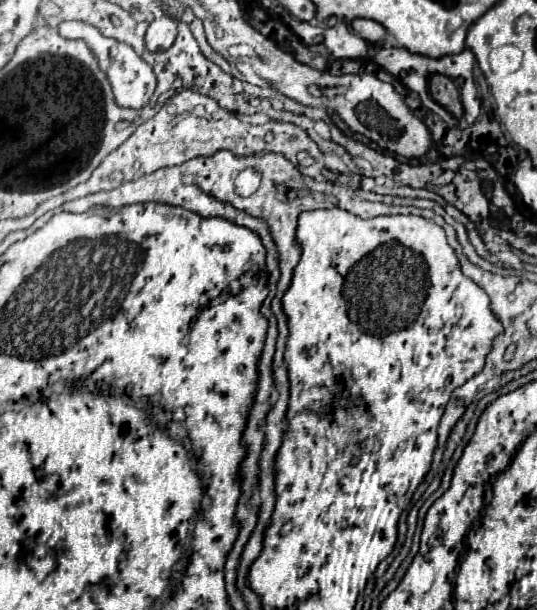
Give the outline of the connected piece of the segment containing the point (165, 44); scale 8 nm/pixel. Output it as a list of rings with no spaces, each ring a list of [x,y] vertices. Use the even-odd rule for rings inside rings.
[[[162,16],[158,20],[154,20],[148,26],[146,32],[146,48],[150,52],[158,52],[158,50],[168,50],[176,40],[176,20],[170,16]]]

